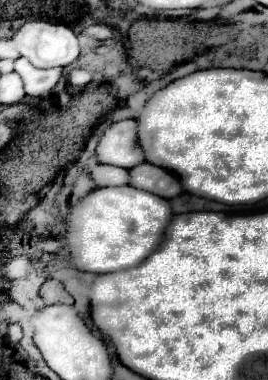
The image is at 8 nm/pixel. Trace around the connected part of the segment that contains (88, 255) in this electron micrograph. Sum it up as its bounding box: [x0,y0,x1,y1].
[65,185,171,273]

